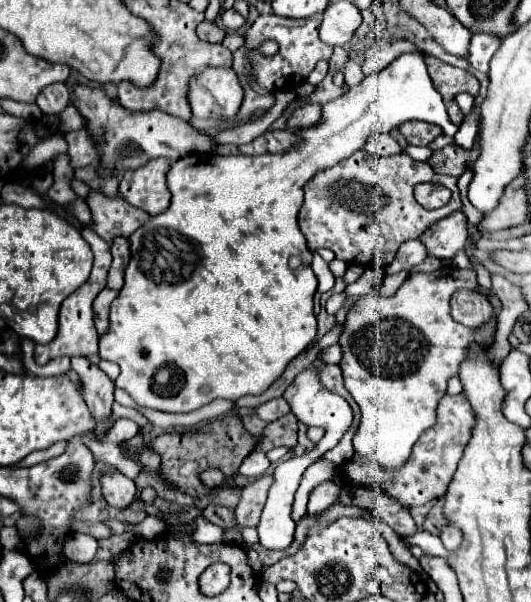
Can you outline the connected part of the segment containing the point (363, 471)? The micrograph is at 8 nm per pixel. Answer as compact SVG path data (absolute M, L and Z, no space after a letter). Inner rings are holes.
M446 394L438 404L436 426L428 428L418 438L418 442L412 448L412 456L408 458L404 468L400 468L400 472L384 472L380 468L368 468L360 460L352 460L352 462L344 464L342 470L356 484L374 486L374 488L390 494L394 500L398 500L406 508L426 504L426 502L430 502L434 498L444 496L444 492L446 492L446 488L448 488L448 484L452 480L452 474L454 474L454 470L458 466L458 460L462 456L464 444L470 438L472 426L474 426L474 412L472 412L468 400L464 398L464 394L456 394L456 396Z

